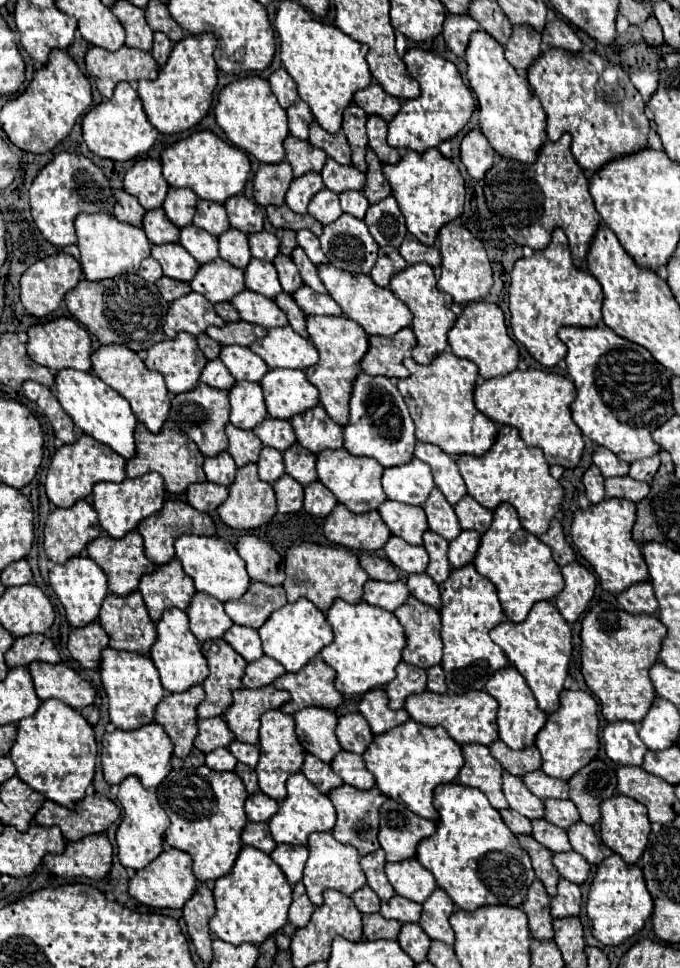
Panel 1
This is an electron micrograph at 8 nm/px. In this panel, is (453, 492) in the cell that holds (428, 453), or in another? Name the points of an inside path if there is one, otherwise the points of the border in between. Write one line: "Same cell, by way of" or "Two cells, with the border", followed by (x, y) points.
Same cell, by way of (444, 470)

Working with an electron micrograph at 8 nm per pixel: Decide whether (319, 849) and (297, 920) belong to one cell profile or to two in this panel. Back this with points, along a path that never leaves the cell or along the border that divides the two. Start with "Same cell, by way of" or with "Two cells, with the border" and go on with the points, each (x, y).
Two cells, with the border (301, 881), (304, 883), (308, 898), (315, 904), (315, 906)

